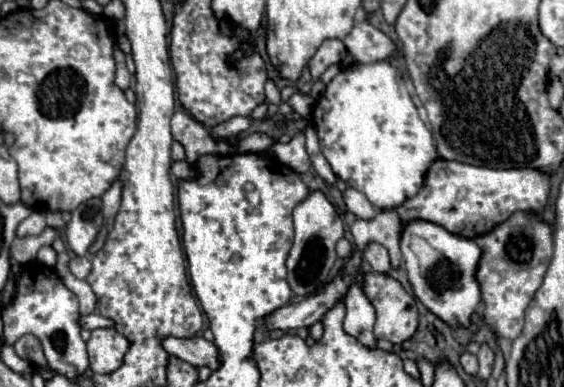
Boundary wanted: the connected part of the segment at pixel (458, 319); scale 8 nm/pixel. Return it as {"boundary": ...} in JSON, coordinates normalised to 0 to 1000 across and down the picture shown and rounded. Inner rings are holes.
{"boundary":[[[739,568],[739,579],[722,579],[715,594],[711,651],[725,729],[743,780],[789,837],[803,848],[828,848],[839,806],[853,786],[853,749],[842,713],[853,672],[853,641],[842,630],[842,620],[800,605],[775,579],[754,579],[750,568]]]}

